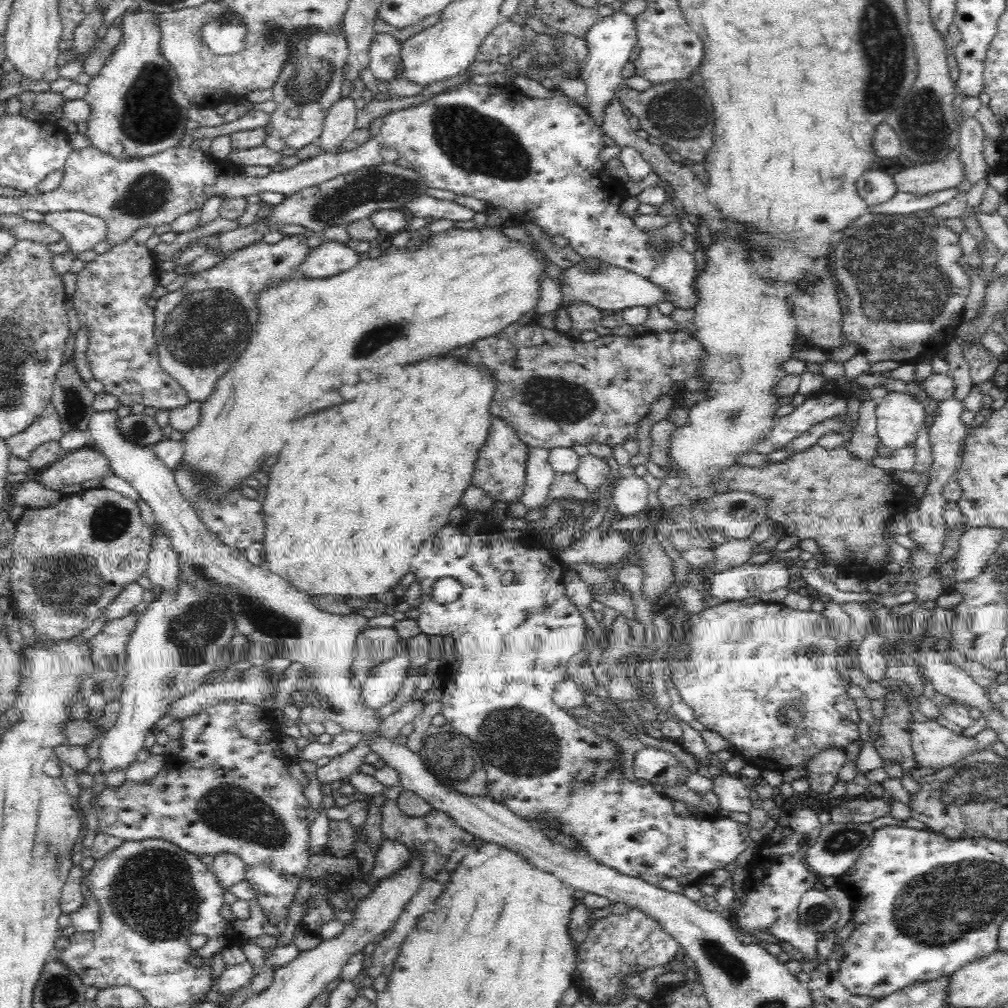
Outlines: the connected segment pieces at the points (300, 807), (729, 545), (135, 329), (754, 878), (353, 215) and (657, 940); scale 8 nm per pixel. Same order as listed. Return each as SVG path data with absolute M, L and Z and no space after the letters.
M220 701L185 717L180 738L183 750L178 754L182 764L178 770L184 772L178 772L180 776L168 776L176 772L167 772L164 768L161 774L142 783L125 779L118 788L106 785L93 798L99 825L96 832L123 841L162 839L198 856L239 856L246 863L245 879L256 891L257 903L265 918L272 924L283 924L312 856L309 851L310 820L306 817L310 803L302 793L302 785L287 770L291 760L279 748L279 739L270 742L270 725L264 722L267 709L259 705L256 708L248 706L250 704L244 704L244 701Z
M732 538L714 548L715 561L713 570L722 572L734 566L747 563L748 559L755 553L760 552L761 544L754 542L751 538Z
M130 238L114 244L107 252L98 254L94 260L87 262L78 274L76 293L73 295L73 307L77 312L80 326L86 326L89 334L86 358L88 368L94 380L104 386L102 393L116 397L119 406L132 407L134 404L152 406L158 410L169 410L183 407L191 400L187 391L167 372L164 372L159 361L159 352L155 339L154 307L148 305L152 296L159 272L156 271L153 252L146 244L137 243Z
M794 805L790 811L781 813L776 826L760 841L746 867L745 902L736 914L738 931L750 934L752 939L753 931L764 930L798 948L806 960L816 960L816 942L819 938L816 932L810 931L799 921L799 904L802 895L815 889L821 881L820 876L807 867L805 849L798 849L796 844L804 834L817 839L822 829L818 814L810 808Z
M383 163L378 167L365 167L355 172L336 176L333 180L304 188L294 195L281 200L268 212L264 220L268 224L252 223L246 227L226 231L219 237L206 237L199 244L206 244L208 248L220 248L223 258L224 252L234 252L247 244L262 240L265 234L276 232L285 225L303 226L305 229L317 231L330 226L346 226L350 222L367 219L376 210L386 212L401 212L407 202L412 202L422 195L426 195L427 185L424 179L414 170L396 166L394 163Z
M637 909L608 914L594 922L584 942L577 946L576 970L572 984L581 996L591 996L595 1003L609 1004L616 998L618 984L634 970L648 970L672 962L678 953L679 942L651 916Z

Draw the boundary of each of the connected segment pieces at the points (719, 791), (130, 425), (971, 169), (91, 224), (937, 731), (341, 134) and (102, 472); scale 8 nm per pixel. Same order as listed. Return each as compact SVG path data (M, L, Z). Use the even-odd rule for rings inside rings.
M725 772L719 778L713 779L711 790L717 794L721 810L748 814L753 809L749 793L750 787L742 784L739 776L732 776Z
M130 413L126 418L120 418L120 432L124 438L138 446L149 447L164 439L162 427L158 425L153 416L146 415L146 413Z
M974 116L959 118L959 127L961 136L957 149L962 154L966 180L974 185L988 176L989 166L983 157L985 152L983 142L986 136L982 125Z
M50 212L44 216L44 223L62 234L62 239L66 240L68 249L75 256L107 240L108 225L104 219L84 212Z
M910 718L910 724L908 724L908 732L910 735L910 744L914 752L914 770L925 768L940 772L941 769L958 764L965 757L976 753L978 749L992 749L994 744L1001 741L998 733L988 726L974 736L964 736L962 733L958 734L950 731L950 729L934 721L917 722L912 718Z
M340 96L339 100L328 108L323 122L323 131L317 141L324 152L340 154L339 148L355 129L357 110L358 107L350 96Z
M89 445L66 453L48 466L38 479L46 489L60 490L62 486L80 484L112 474L108 457Z

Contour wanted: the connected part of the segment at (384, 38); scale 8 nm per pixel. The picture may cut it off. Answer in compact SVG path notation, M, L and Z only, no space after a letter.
M375 32L374 36L370 38L370 44L368 44L368 67L372 70L372 74L379 84L390 80L390 78L394 78L396 64L401 60L401 48L398 42L399 40L392 35L382 32Z

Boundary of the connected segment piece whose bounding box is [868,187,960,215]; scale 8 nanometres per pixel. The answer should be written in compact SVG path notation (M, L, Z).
M957 187L930 194L897 192L890 202L886 202L882 206L876 206L871 210L868 209L868 212L890 215L924 214L929 210L942 206L942 204L951 202L953 196L956 196L958 192L960 191Z

